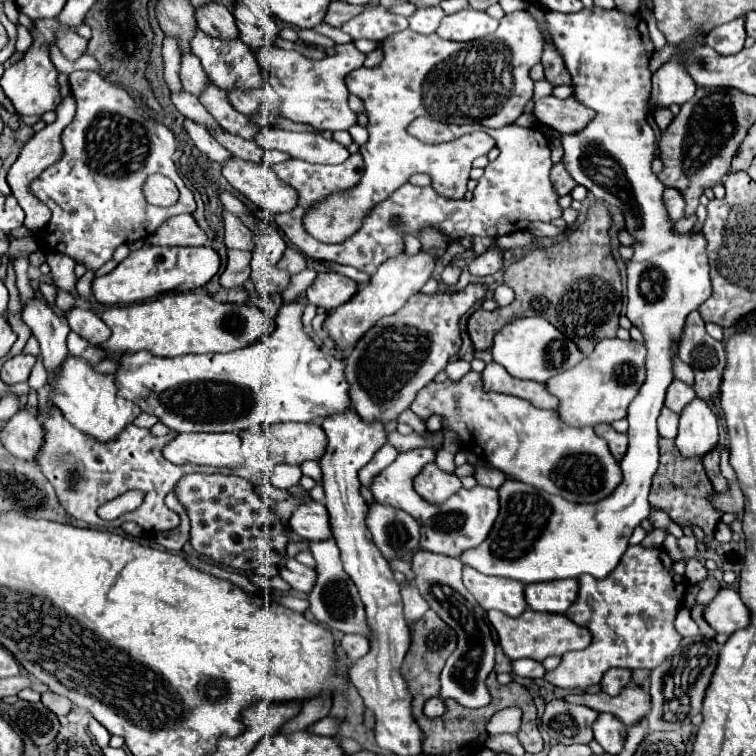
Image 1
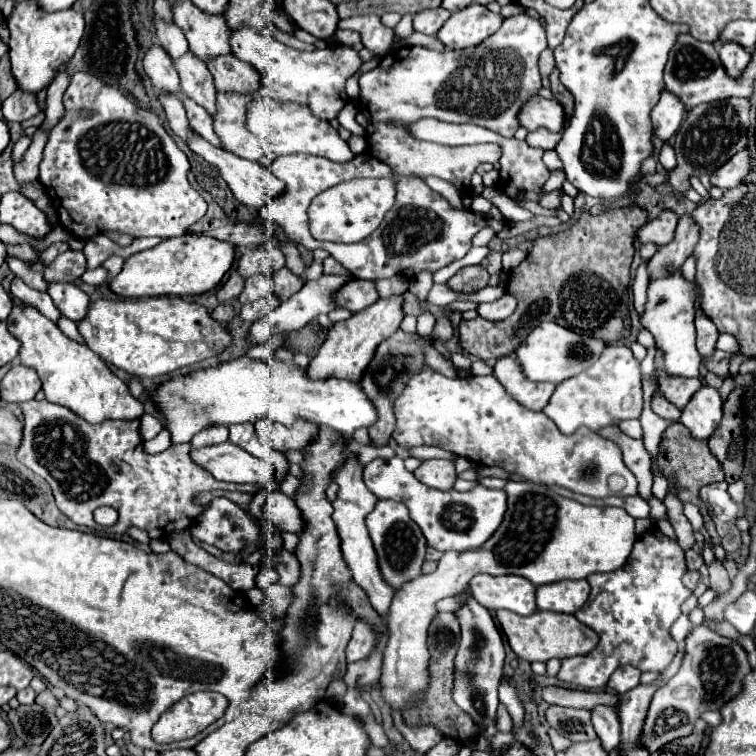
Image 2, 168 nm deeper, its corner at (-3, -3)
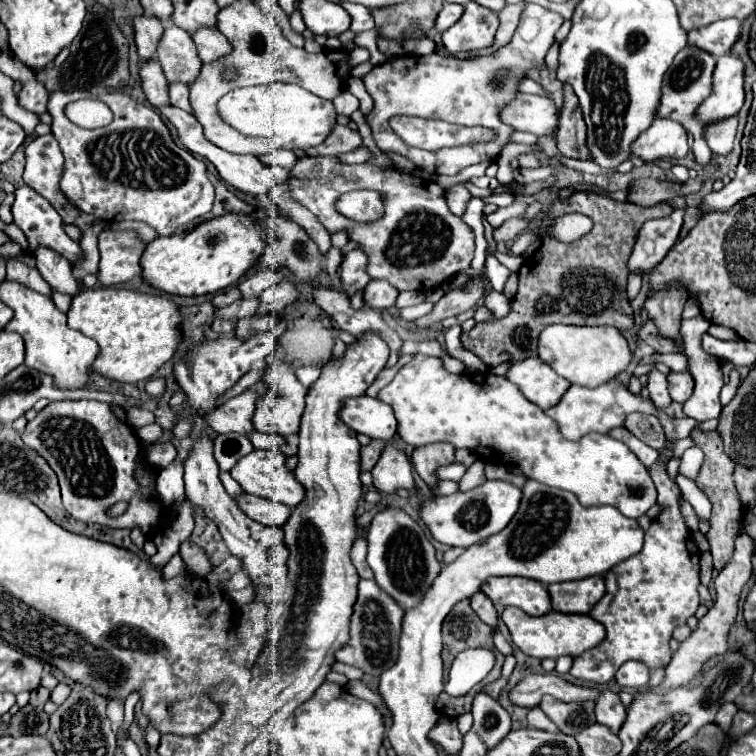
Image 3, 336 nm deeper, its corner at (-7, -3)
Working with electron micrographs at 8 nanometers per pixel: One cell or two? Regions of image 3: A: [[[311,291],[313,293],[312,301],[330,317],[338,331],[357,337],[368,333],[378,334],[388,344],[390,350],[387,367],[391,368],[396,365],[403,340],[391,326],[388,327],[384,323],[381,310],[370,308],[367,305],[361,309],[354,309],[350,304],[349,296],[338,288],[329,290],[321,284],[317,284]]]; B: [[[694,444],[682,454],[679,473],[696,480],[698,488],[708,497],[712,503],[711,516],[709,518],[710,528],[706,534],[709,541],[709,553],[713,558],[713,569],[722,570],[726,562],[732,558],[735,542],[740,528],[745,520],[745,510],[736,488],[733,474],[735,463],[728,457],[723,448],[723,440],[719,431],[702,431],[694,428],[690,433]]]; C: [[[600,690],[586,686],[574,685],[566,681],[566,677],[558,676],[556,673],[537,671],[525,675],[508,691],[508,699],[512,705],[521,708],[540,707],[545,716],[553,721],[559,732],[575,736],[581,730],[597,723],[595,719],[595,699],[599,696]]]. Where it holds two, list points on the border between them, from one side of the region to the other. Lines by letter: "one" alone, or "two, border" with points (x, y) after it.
A: one
B: two, border (695, 445), (704, 455), (696, 480)
C: two, border (594, 701), (585, 699), (566, 702), (546, 693), (539, 700), (538, 705)

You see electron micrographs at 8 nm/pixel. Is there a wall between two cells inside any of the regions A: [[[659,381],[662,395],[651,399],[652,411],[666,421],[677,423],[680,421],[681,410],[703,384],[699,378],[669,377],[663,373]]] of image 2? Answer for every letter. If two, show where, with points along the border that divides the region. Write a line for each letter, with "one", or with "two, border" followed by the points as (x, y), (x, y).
A: two, border (662, 394), (667, 400), (681, 409)

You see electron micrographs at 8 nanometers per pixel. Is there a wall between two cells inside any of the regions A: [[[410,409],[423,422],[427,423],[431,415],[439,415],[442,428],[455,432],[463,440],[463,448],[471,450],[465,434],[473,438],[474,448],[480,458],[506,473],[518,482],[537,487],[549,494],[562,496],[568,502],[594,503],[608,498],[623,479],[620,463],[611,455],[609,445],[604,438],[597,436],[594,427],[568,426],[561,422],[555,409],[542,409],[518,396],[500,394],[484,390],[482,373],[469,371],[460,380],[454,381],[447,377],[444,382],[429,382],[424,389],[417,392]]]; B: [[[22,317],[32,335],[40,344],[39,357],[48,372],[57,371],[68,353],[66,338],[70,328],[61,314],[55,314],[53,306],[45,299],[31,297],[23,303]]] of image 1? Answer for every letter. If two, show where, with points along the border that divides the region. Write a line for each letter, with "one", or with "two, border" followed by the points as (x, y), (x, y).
A: one
B: one

